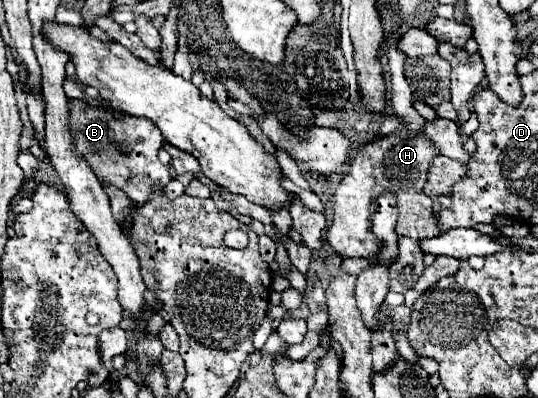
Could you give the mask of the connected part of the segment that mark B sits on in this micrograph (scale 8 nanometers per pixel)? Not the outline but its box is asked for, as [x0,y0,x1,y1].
[68,100,170,204]

